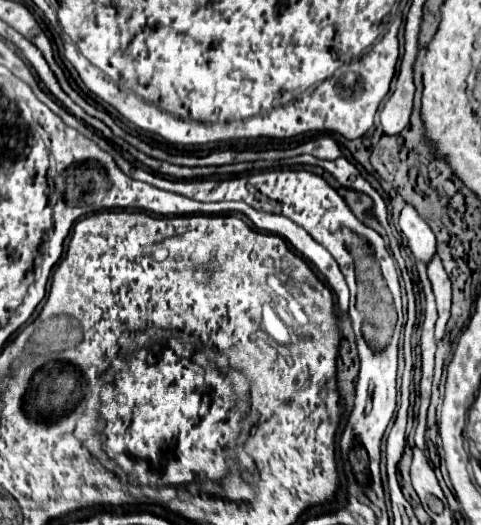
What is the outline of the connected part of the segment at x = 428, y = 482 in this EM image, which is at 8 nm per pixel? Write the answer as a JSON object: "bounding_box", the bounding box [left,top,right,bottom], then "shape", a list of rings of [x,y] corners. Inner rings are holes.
{"bounding_box":[410,448,446,508],"shape":[[[414,448],[414,460],[412,460],[412,468],[410,468],[410,478],[412,478],[412,486],[414,486],[416,494],[420,496],[424,508],[428,508],[426,506],[426,496],[428,494],[438,496],[446,506],[446,498],[444,498],[444,494],[442,494],[442,490],[438,486],[434,470],[428,464],[428,458],[424,456],[424,452],[418,450],[418,448]]]}

